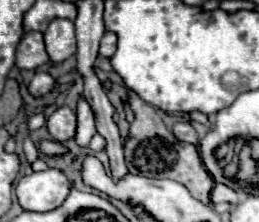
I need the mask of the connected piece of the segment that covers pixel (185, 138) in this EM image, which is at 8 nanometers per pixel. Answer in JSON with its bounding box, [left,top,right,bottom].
[172,122,198,144]

